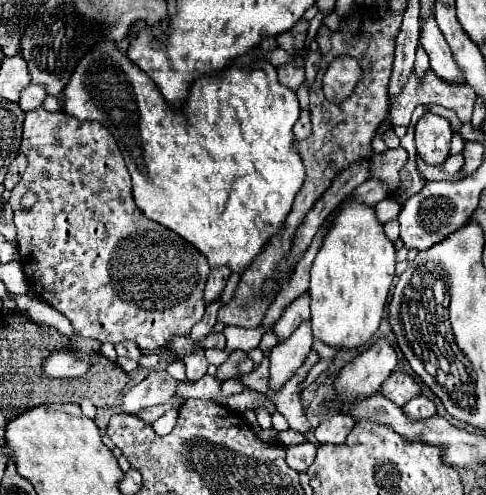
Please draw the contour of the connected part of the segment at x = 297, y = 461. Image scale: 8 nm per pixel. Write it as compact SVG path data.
M305 441L305 443L299 443L299 445L289 447L289 449L285 447L285 451L287 451L287 463L289 463L289 467L295 469L297 473L301 473L301 471L307 471L307 467L311 465L311 461L315 459L317 447L313 443Z

